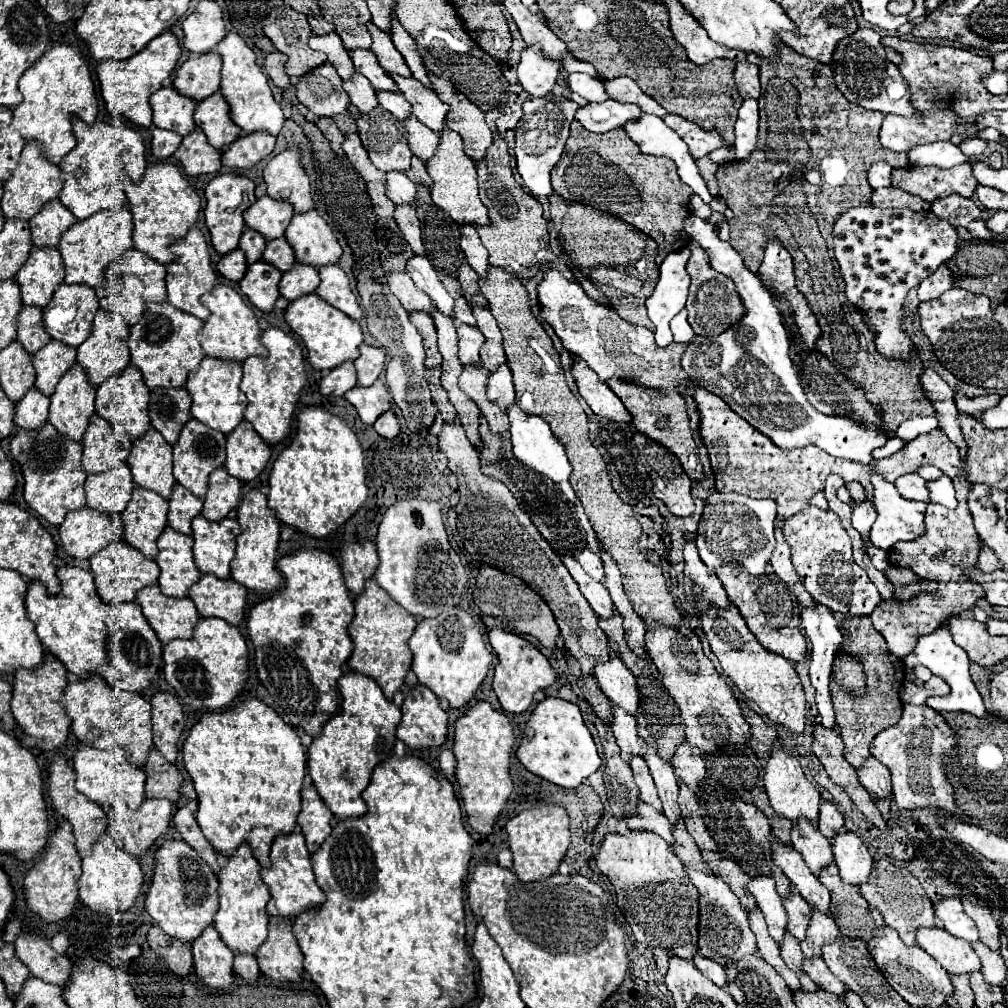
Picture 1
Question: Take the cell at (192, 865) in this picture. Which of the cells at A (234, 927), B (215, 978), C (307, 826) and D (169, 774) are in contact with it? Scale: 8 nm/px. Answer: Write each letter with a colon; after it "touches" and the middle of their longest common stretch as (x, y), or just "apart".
A: touches (218, 899)
B: touches (201, 933)
C: apart
D: apart

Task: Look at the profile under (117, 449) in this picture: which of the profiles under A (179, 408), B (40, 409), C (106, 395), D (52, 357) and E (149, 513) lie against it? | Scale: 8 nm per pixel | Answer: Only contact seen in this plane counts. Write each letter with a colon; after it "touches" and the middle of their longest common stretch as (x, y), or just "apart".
A: apart
B: apart
C: touches (102, 417)
D: apart
E: apart

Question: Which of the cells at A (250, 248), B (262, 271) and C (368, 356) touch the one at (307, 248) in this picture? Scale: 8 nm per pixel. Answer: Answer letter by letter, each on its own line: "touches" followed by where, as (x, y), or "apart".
A: apart
B: apart
C: apart

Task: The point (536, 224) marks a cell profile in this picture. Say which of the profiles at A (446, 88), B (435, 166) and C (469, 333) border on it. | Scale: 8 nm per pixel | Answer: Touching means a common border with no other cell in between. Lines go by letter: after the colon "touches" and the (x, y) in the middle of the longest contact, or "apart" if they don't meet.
A: touches (487, 148)
B: touches (479, 197)
C: apart

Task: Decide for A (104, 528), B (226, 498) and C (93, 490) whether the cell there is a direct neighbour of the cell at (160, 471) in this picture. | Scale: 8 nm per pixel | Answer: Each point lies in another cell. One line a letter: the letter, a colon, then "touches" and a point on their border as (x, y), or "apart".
A: apart
B: apart
C: touches (131, 474)

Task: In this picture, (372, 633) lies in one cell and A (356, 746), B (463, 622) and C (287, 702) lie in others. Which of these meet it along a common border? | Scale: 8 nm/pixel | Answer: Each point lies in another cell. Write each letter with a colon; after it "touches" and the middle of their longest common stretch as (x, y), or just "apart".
A: touches (373, 679)
B: touches (409, 646)
C: touches (349, 633)

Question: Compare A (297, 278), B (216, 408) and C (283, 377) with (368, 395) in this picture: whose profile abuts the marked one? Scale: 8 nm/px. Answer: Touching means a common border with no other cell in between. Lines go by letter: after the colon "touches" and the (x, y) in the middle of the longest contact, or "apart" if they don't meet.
A: apart
B: apart
C: apart

